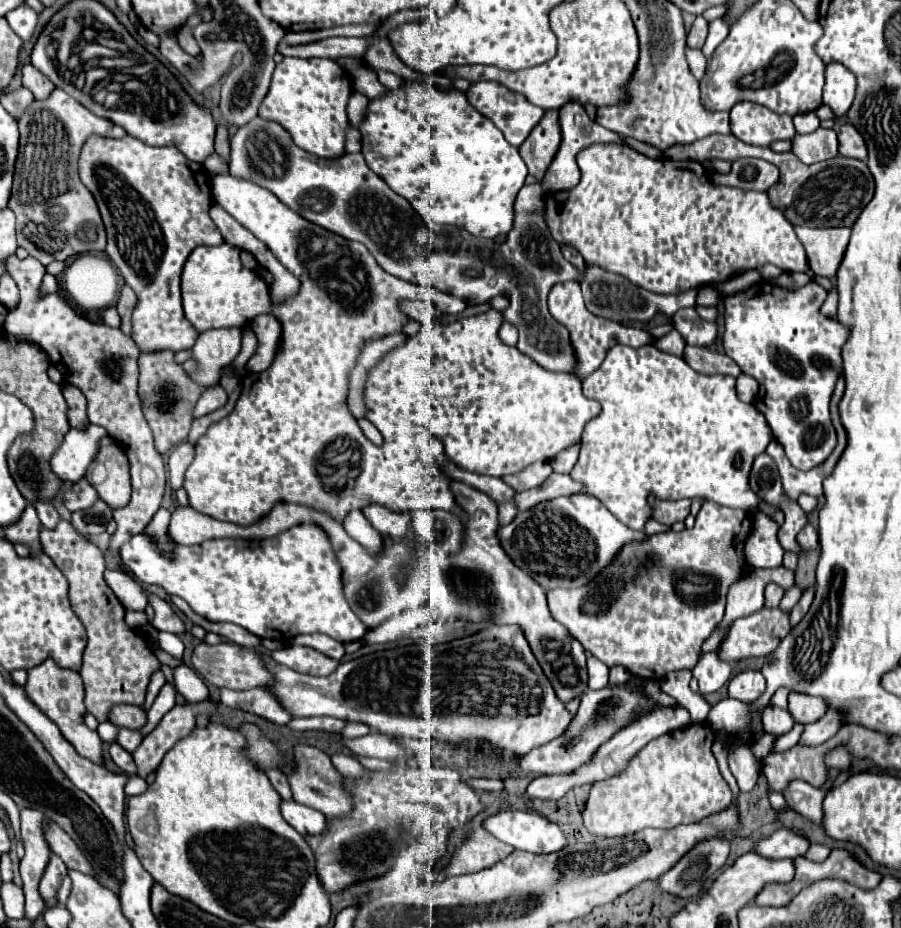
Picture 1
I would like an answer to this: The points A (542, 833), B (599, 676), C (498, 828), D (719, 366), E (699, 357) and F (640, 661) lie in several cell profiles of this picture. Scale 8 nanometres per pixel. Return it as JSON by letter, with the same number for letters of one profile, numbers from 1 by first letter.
{"A":1,"B":2,"C":1,"D":3,"E":3,"F":4}

